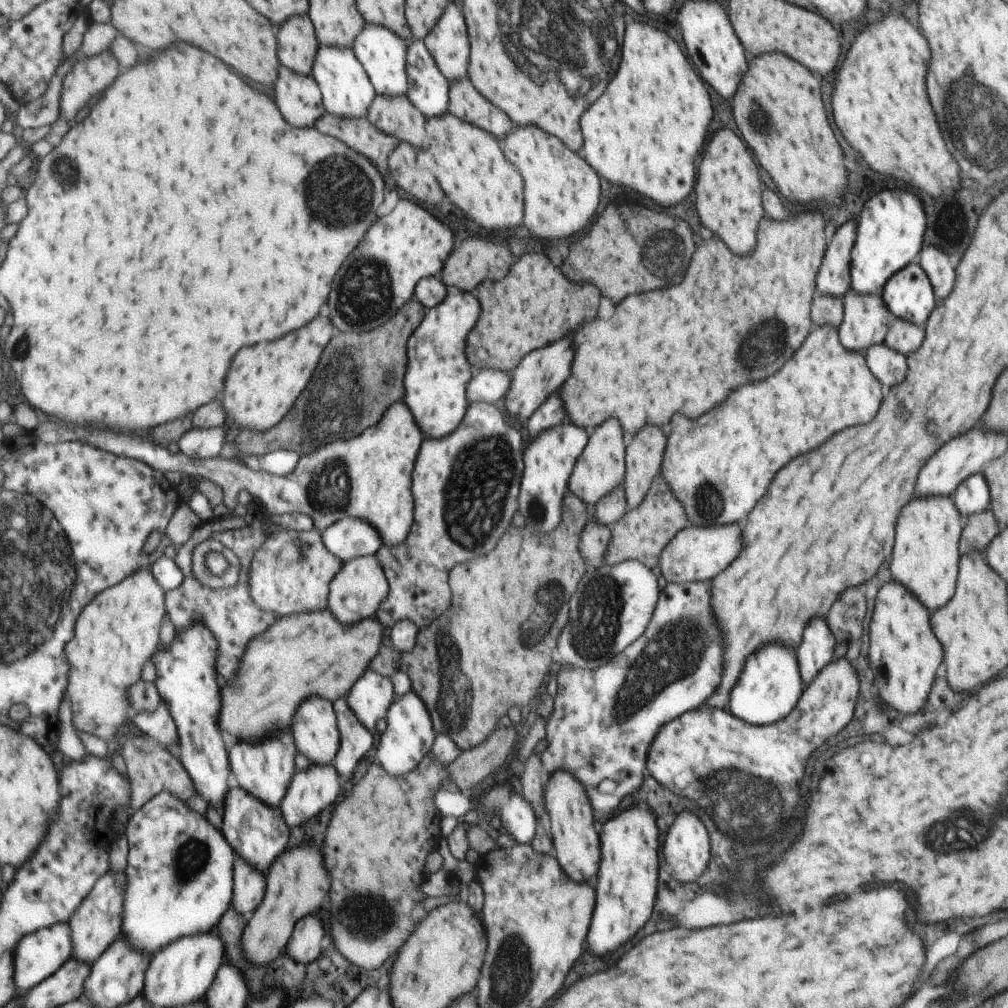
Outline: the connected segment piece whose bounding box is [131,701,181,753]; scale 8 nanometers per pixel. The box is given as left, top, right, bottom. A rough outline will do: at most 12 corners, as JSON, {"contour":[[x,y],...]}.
{"contour":[[167,702],[132,715],[142,732],[177,753],[181,736]]}

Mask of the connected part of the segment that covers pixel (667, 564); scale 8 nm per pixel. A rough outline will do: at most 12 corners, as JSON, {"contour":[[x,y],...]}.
{"contour":[[687,526],[661,551],[665,582],[711,580],[741,550],[739,526]]}

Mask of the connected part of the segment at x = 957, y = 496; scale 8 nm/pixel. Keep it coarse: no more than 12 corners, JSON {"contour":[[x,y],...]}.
{"contour":[[982,472],[959,482],[951,498],[961,516],[987,509]]}

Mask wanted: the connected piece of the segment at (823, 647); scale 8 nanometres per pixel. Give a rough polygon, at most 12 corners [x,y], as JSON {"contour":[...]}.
{"contour":[[813,618],[796,648],[804,686],[835,648],[825,618]]}

